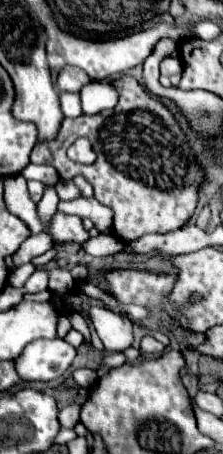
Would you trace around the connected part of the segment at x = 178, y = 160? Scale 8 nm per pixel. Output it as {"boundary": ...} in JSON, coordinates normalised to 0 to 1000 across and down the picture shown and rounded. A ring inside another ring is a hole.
{"boundary":[[[592,167],[538,172],[529,198],[538,220],[511,242],[466,242],[422,256],[368,251],[350,260],[287,260],[260,304],[170,317],[143,330],[135,357],[233,361],[269,392],[305,396],[377,383],[422,410],[422,436],[511,467],[502,515],[538,533],[592,533],[673,511],[816,502],[879,463],[915,383],[843,317],[834,291],[735,229],[628,194]],[[368,300],[413,313],[439,339],[439,352],[395,366],[296,344],[314,317]]]}

